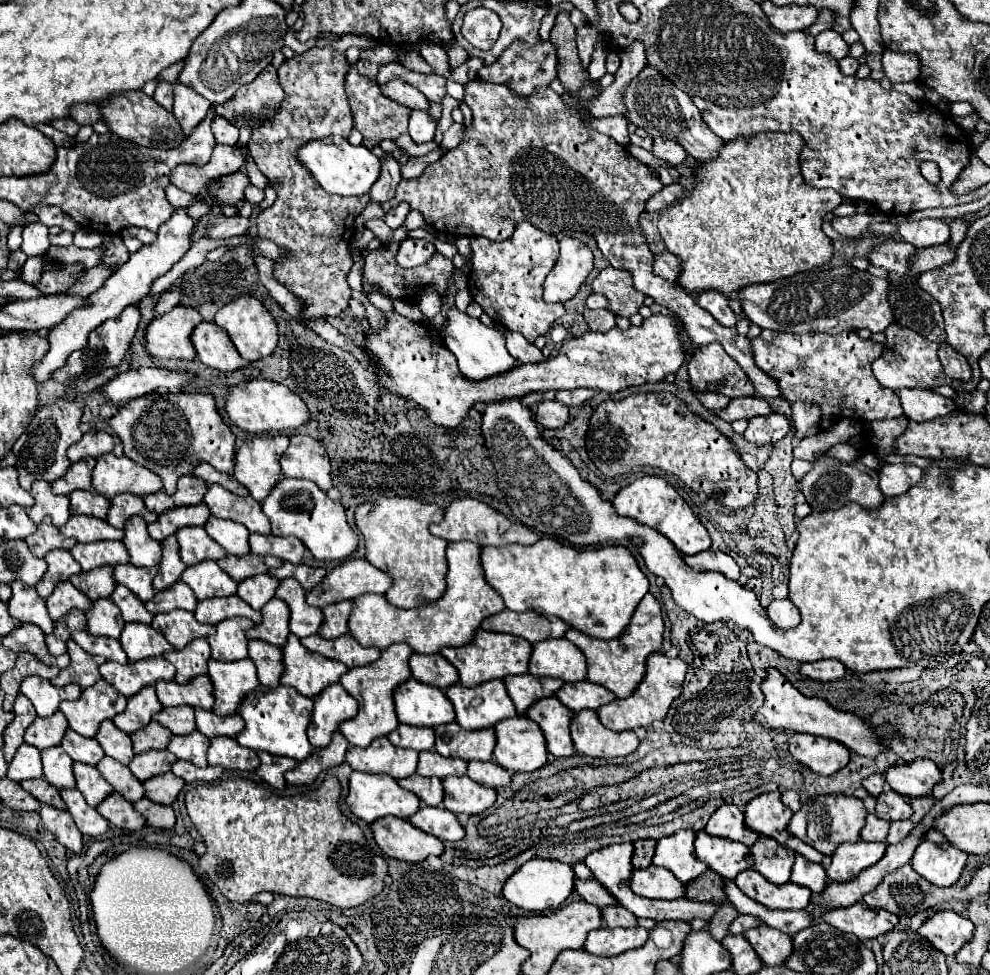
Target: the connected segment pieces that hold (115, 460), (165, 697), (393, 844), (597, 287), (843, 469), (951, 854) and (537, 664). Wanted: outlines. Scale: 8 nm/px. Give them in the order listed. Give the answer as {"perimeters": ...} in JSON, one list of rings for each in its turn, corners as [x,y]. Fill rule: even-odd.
{"perimeters":[[[[106,453],[96,459],[96,467],[92,471],[92,489],[108,499],[118,493],[132,493],[138,497],[156,493],[162,489],[162,481],[150,469],[132,463],[126,455],[116,457],[114,453]]],[[[198,675],[190,683],[184,683],[184,685],[180,685],[176,681],[156,683],[156,693],[158,693],[160,703],[164,703],[164,707],[190,705],[190,707],[212,709],[212,705],[214,705],[212,685],[206,675]]],[[[386,815],[382,819],[376,819],[370,829],[382,853],[400,861],[420,863],[428,855],[442,855],[444,851],[440,839],[436,839],[434,835],[426,835],[406,819]]],[[[606,267],[592,281],[592,291],[608,299],[608,311],[620,317],[632,317],[644,305],[644,295],[634,287],[632,275],[622,269]]],[[[816,457],[816,463],[812,471],[808,471],[802,479],[802,493],[806,497],[806,503],[812,507],[812,511],[828,511],[828,509],[840,509],[846,503],[858,503],[864,509],[874,509],[884,503],[884,495],[878,487],[878,471],[866,467],[860,461],[854,463],[842,463],[830,457]]],[[[922,841],[916,847],[910,865],[926,881],[938,887],[950,887],[958,881],[966,865],[966,859],[968,859],[968,853],[956,849],[950,843],[936,845],[932,841]]],[[[544,639],[534,643],[528,673],[534,677],[560,677],[576,683],[586,679],[586,659],[568,639]]]]}

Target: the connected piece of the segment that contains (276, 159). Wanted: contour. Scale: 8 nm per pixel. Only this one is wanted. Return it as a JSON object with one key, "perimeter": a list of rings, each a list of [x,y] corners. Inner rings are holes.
{"perimeter":[[[312,47],[302,55],[286,59],[278,67],[278,79],[284,89],[284,101],[274,119],[252,131],[248,151],[258,169],[270,179],[276,191],[272,207],[258,213],[258,239],[274,241],[286,251],[288,257],[274,261],[274,279],[304,305],[302,321],[306,327],[312,319],[336,317],[348,309],[350,287],[346,273],[352,267],[350,243],[354,238],[354,217],[370,201],[369,195],[361,197],[330,195],[314,183],[314,175],[298,163],[298,147],[310,139],[328,135],[348,137],[352,129],[352,113],[344,93],[344,75],[348,63],[344,53],[332,47]]]}

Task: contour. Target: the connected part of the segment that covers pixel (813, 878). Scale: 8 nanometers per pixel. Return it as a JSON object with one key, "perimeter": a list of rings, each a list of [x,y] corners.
{"perimeter":[[[796,855],[790,881],[796,883],[796,885],[808,887],[812,893],[820,893],[826,887],[826,883],[828,883],[824,867],[818,865],[818,863],[810,863],[802,855]]]}

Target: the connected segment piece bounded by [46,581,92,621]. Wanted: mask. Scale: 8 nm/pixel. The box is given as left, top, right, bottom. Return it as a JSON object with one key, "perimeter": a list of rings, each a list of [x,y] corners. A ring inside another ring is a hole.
{"perimeter":[[[70,581],[58,583],[58,587],[50,595],[50,599],[46,599],[48,615],[54,621],[58,621],[62,615],[66,615],[72,607],[76,607],[80,611],[86,611],[90,607],[90,603],[92,601],[86,599],[86,595],[82,595],[82,591],[78,591]]]}

